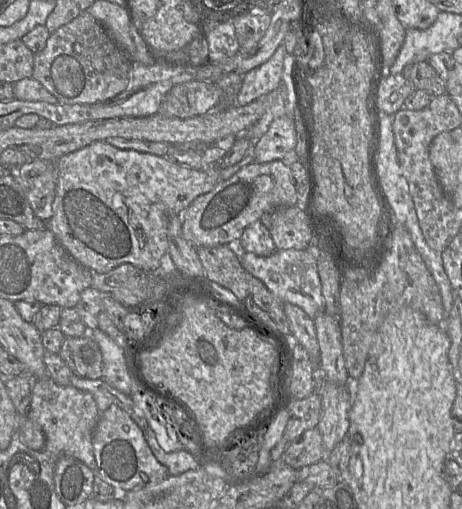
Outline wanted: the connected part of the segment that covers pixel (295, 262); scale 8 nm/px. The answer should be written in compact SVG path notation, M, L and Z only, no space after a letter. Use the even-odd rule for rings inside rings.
M231 241L228 245L239 254L243 268L260 279L280 302L300 307L311 319L324 312L324 298L321 292L316 254L311 246L301 250L276 249L269 256L259 256L251 252L240 252L240 241Z

